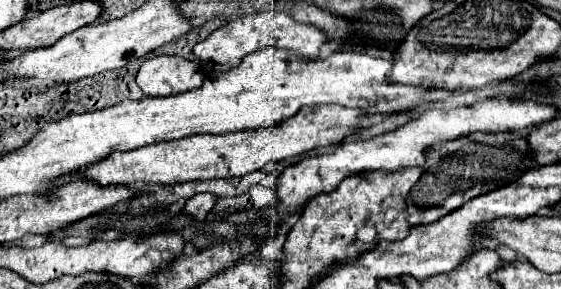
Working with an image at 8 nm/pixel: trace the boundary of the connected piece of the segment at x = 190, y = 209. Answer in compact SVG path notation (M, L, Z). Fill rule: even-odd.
M201 193L201 195L191 197L191 199L185 203L182 212L191 215L191 219L195 219L195 221L201 221L201 219L205 221L205 217L211 213L213 205L215 205L215 197L209 195L209 193Z

